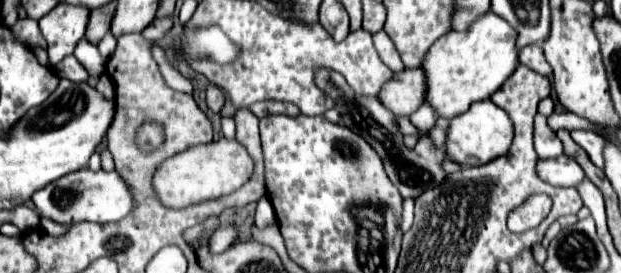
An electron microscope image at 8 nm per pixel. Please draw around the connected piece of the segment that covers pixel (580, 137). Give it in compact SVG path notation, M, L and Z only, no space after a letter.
M571 130L571 138L589 154L591 162L603 168L603 144L605 140L591 130Z

